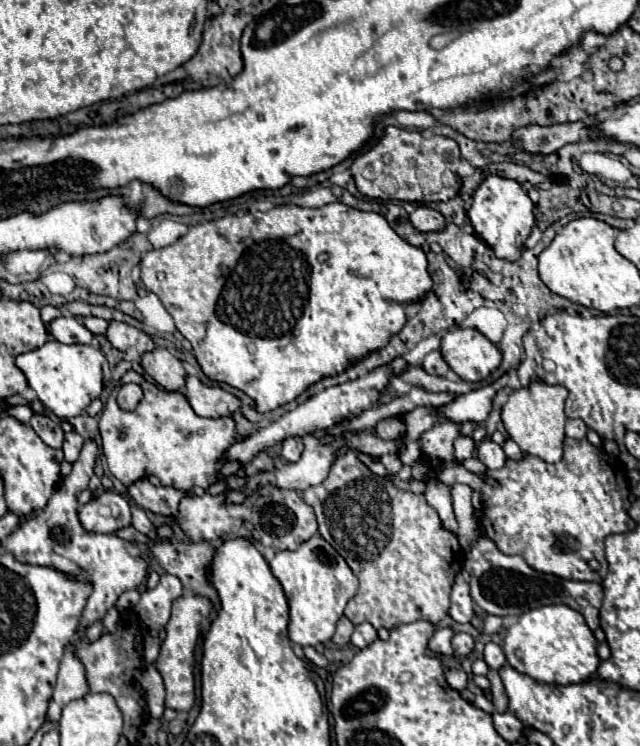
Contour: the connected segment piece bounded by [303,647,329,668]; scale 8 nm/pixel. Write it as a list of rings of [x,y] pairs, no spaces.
[[[304,647],[303,651],[306,659],[308,659],[316,666],[322,668],[328,666],[329,664],[328,660],[322,654],[318,653],[313,647]]]

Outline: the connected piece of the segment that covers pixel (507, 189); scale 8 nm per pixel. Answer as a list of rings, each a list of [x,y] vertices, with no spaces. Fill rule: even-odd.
[[[498,175],[486,177],[474,191],[474,203],[468,209],[468,217],[476,235],[494,249],[496,257],[506,261],[516,261],[520,257],[524,249],[522,243],[528,239],[532,227],[536,225],[534,203],[522,189],[522,185],[514,179],[504,179]]]

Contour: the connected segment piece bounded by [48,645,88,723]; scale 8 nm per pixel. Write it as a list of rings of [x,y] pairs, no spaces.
[[[70,645],[60,663],[58,683],[54,687],[54,695],[52,695],[50,707],[48,707],[48,721],[58,723],[64,705],[68,705],[70,701],[74,701],[78,697],[84,697],[86,693],[88,693],[86,671],[82,669],[82,663],[74,657],[74,645]]]

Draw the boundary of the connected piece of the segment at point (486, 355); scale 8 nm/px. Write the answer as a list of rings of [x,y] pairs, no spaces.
[[[454,329],[442,335],[442,357],[464,381],[484,381],[498,369],[502,353],[476,329]]]

